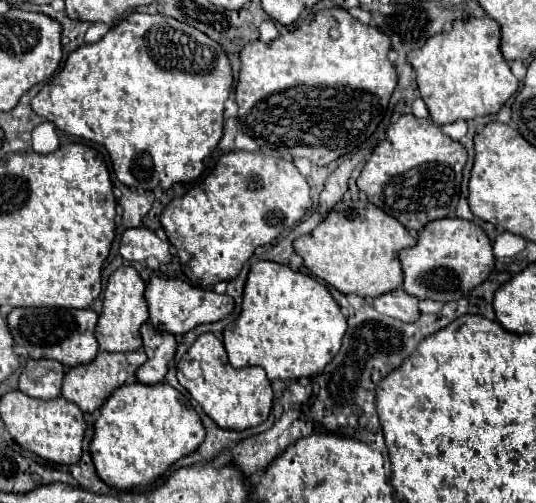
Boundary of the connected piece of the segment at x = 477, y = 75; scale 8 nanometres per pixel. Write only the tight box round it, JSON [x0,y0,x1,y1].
[407,16,519,126]

